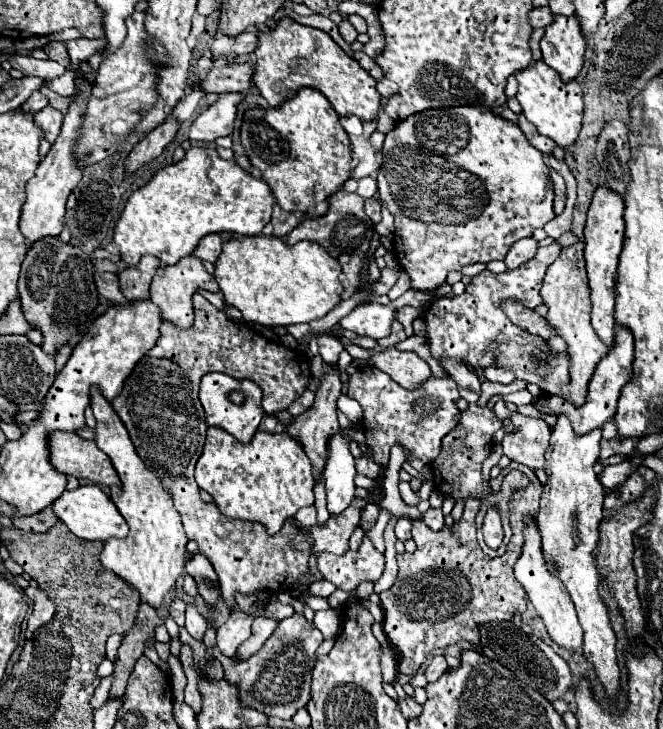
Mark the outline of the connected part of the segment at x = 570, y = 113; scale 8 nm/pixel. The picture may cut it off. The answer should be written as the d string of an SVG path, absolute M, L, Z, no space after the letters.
M544 60L532 62L528 68L516 72L514 76L516 76L518 84L520 84L516 98L518 98L520 106L522 106L524 116L536 126L536 130L538 130L540 134L552 138L558 146L568 146L568 144L572 144L572 142L576 140L578 132L580 132L580 126L582 126L582 88L580 88L580 84L578 84L576 80L562 82L560 76L558 76L558 72L554 72L550 66L546 66Z

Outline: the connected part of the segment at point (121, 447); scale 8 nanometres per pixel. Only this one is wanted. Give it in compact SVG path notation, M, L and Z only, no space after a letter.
M94 388L92 392L92 410L98 420L94 442L102 452L106 452L122 480L122 488L112 488L110 498L126 518L130 526L130 536L126 540L110 540L104 544L100 554L100 562L104 568L112 570L118 578L122 578L130 588L140 594L140 600L160 610L166 606L170 592L176 586L180 574L184 574L186 566L186 544L188 538L184 534L178 512L172 506L170 494L164 490L162 482L146 468L142 458L136 454L134 444L118 420L112 404L102 398L102 394Z

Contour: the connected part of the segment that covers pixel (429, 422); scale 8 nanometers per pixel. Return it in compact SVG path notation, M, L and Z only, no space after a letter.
M362 366L350 376L348 396L360 402L364 410L362 430L366 434L368 448L374 452L374 462L378 462L380 466L388 464L390 448L396 442L404 444L404 448L408 452L414 452L424 464L430 464L440 452L442 438L458 424L460 418L460 410L456 406L460 394L452 376L430 378L422 388L404 390L384 372Z

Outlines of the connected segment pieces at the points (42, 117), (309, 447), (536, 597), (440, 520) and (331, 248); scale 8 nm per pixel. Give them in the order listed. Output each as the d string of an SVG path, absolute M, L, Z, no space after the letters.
M46 106L46 108L42 108L40 112L34 114L34 124L42 130L44 140L48 140L50 144L56 142L60 128L62 128L62 120L64 120L64 114L50 108L50 106Z
M332 368L328 370L326 378L320 380L320 390L316 392L316 400L314 400L314 406L308 408L306 412L302 412L300 416L296 416L292 420L292 424L286 428L286 432L292 436L292 438L298 438L306 450L306 454L310 456L312 464L314 464L314 478L318 480L318 474L320 470L324 468L326 464L326 436L334 434L340 430L340 424L336 420L336 400L340 396L340 390L342 390L342 382L338 380L338 370Z
M528 522L528 526L524 530L524 538L526 538L526 542L524 542L522 556L520 556L520 560L518 560L516 568L514 568L516 580L526 588L528 600L534 604L538 616L544 620L550 638L560 648L582 656L582 628L578 624L574 604L572 604L566 588L562 588L562 582L546 568L546 560L542 556L542 548L540 548L540 534L538 534L538 528L536 528L534 522Z
M430 508L430 510L424 514L422 520L426 522L426 526L428 526L430 530L442 530L442 528L444 528L444 514L442 514L442 510Z
M336 192L328 198L328 212L324 216L306 216L302 222L288 234L284 236L286 244L294 244L300 240L310 240L320 244L330 256L340 256L340 254L354 254L358 252L360 256L370 250L370 242L374 238L374 224L364 212L364 200L358 194L348 194L348 192Z

